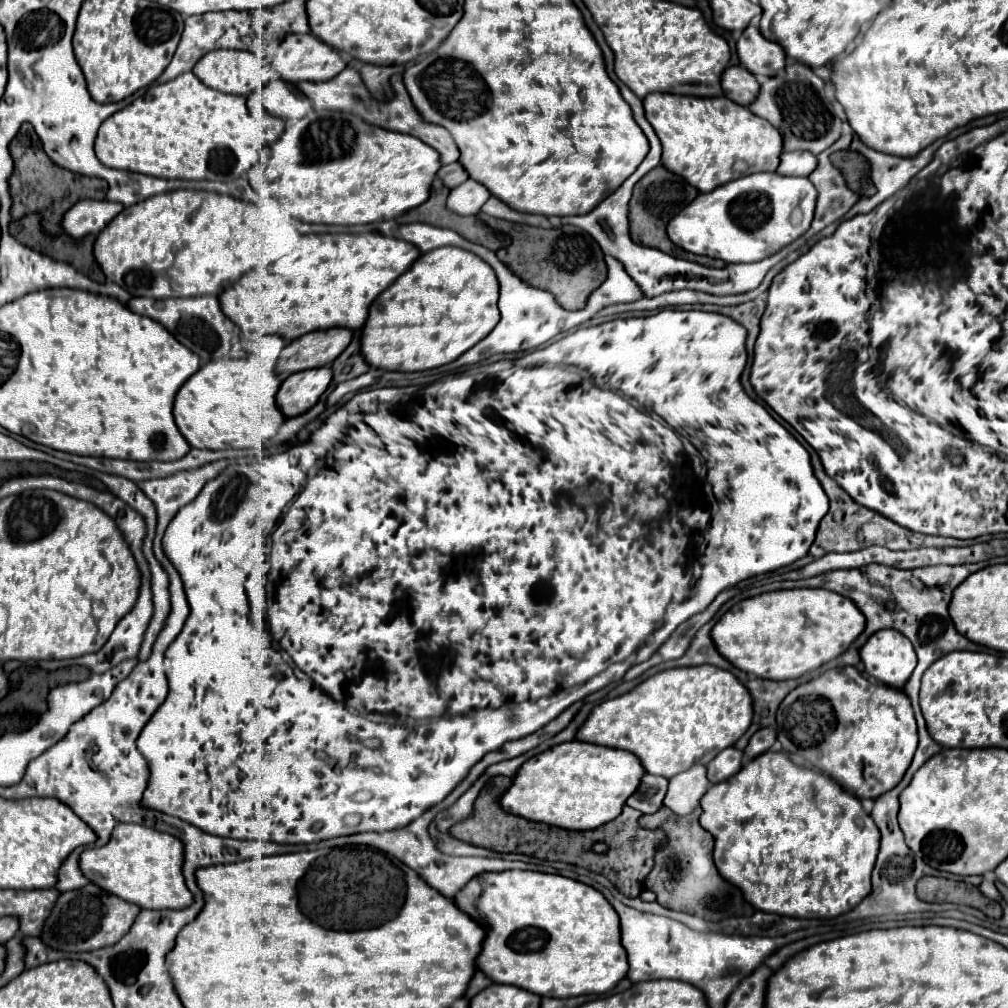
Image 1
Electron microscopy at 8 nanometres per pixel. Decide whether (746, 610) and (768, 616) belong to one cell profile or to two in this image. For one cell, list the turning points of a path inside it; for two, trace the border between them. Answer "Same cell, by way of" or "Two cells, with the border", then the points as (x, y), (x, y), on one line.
Same cell, by way of (757, 614)

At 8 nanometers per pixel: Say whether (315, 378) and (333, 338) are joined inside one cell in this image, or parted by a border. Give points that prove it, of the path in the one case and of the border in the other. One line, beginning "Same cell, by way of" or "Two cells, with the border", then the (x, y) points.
Two cells, with the border (293, 373), (298, 373), (299, 371), (306, 371), (317, 367), (324, 367), (327, 365), (330, 366)

